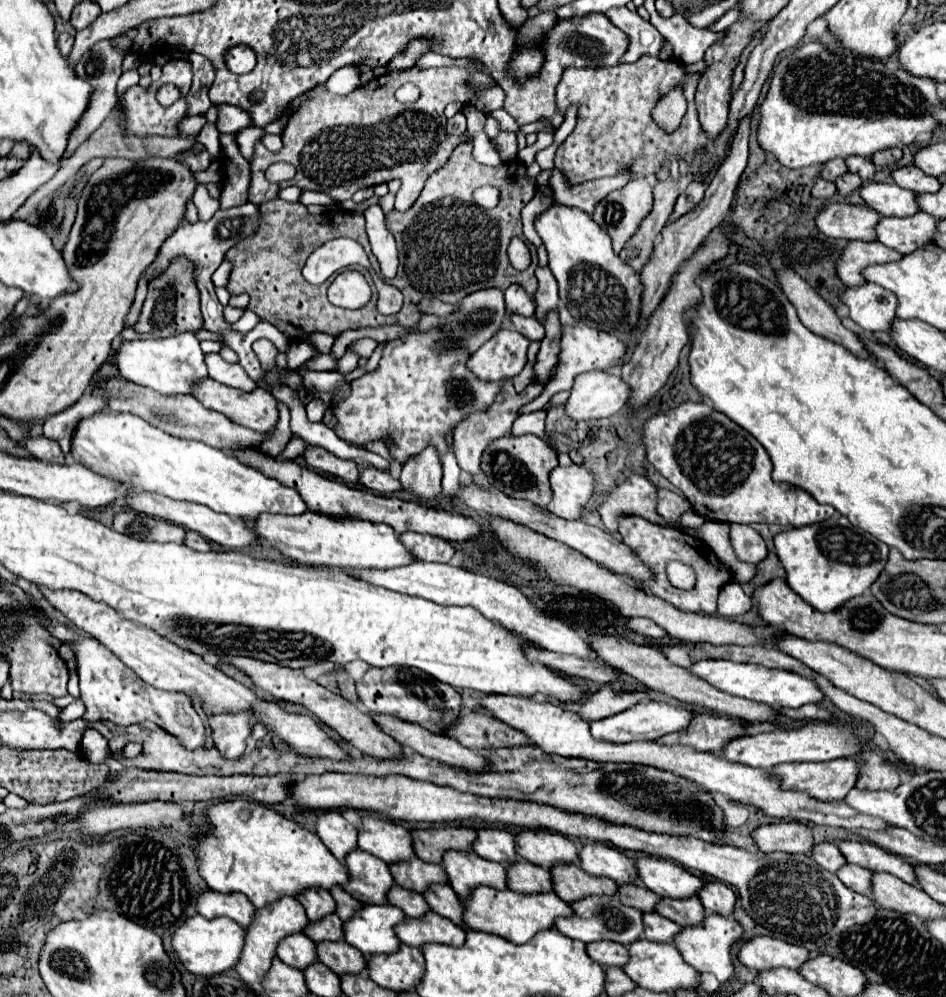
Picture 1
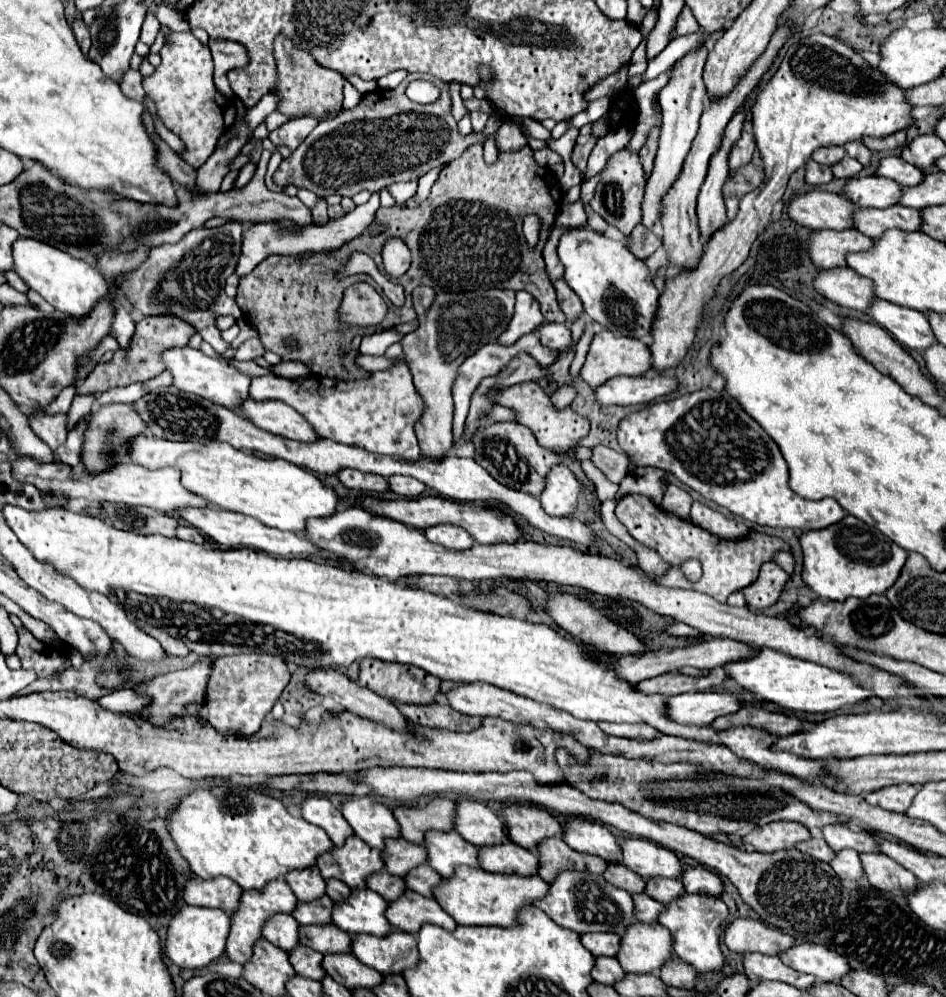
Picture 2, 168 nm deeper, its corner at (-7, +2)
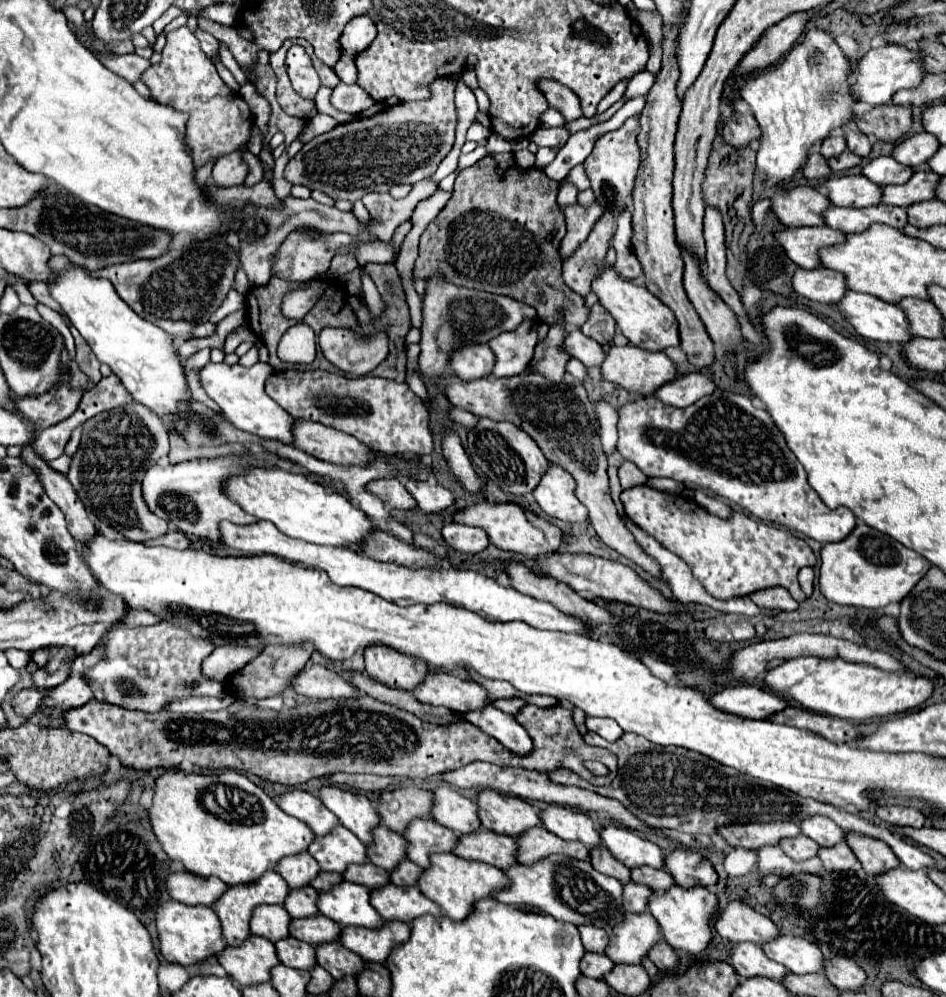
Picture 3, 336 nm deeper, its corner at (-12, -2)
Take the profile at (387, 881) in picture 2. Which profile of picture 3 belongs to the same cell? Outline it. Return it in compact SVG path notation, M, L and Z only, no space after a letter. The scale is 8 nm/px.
M370 862L364 864L350 864L344 872L342 878L354 884L362 884L366 888L380 888L384 884L388 884L388 872L382 870L380 866L374 866Z

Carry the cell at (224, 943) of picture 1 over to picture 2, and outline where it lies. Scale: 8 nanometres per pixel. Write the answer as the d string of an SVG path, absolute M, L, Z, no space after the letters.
M185 906L173 920L167 932L165 952L181 968L203 968L225 954L225 942L231 930L231 916L223 910Z

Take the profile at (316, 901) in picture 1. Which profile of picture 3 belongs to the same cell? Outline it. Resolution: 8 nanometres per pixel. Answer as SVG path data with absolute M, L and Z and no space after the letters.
M300 852L282 858L276 866L276 872L286 880L290 888L296 888L296 886L306 886L316 876L316 872L320 872L320 866L308 852Z

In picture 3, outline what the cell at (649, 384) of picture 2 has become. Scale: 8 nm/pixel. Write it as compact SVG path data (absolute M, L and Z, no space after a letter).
M696 372L696 374L682 376L674 382L668 382L654 396L658 396L664 404L686 408L686 406L694 404L696 400L712 394L714 390L716 390L716 384L710 378L706 378L704 374Z

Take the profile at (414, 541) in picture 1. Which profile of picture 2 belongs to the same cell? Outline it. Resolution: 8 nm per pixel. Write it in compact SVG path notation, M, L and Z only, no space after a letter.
M453 524L431 526L425 530L425 538L429 542L439 544L439 546L449 548L449 550L467 550L475 542L465 530L461 530L459 526L453 526Z

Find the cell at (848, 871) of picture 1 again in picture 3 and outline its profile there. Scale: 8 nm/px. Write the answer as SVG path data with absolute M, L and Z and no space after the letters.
M838 842L836 846L832 848L820 848L818 850L818 858L822 860L824 868L828 870L836 870L836 872L842 872L842 870L850 870L854 864L856 864L856 856L852 854L852 850L846 846L846 842Z

